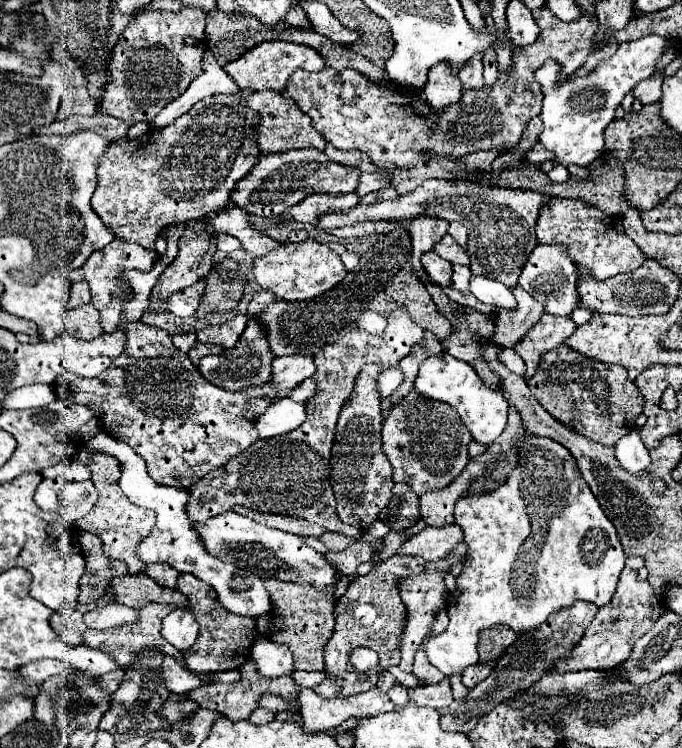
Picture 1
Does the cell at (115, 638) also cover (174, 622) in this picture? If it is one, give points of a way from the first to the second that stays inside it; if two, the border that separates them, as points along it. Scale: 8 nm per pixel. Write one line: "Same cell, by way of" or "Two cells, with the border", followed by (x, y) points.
Two cells, with the border (178, 608), (163, 619), (161, 635), (175, 649), (183, 652)

